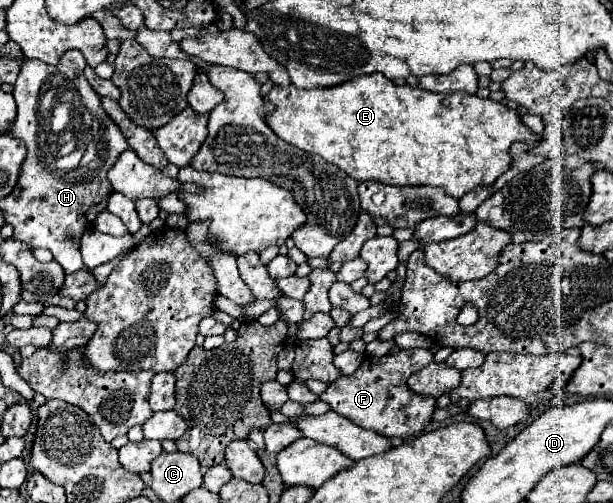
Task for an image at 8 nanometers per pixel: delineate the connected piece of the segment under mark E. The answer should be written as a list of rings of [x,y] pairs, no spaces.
[[[381,74],[361,76],[339,88],[323,90],[299,90],[293,84],[287,88],[274,85],[266,98],[277,106],[269,126],[281,140],[303,152],[321,156],[357,182],[373,180],[391,186],[437,186],[453,198],[461,198],[475,186],[491,186],[507,172],[511,166],[509,148],[513,142],[539,140],[539,136],[521,122],[517,110],[501,102],[483,100],[465,92],[435,94],[407,84],[395,86]]]

